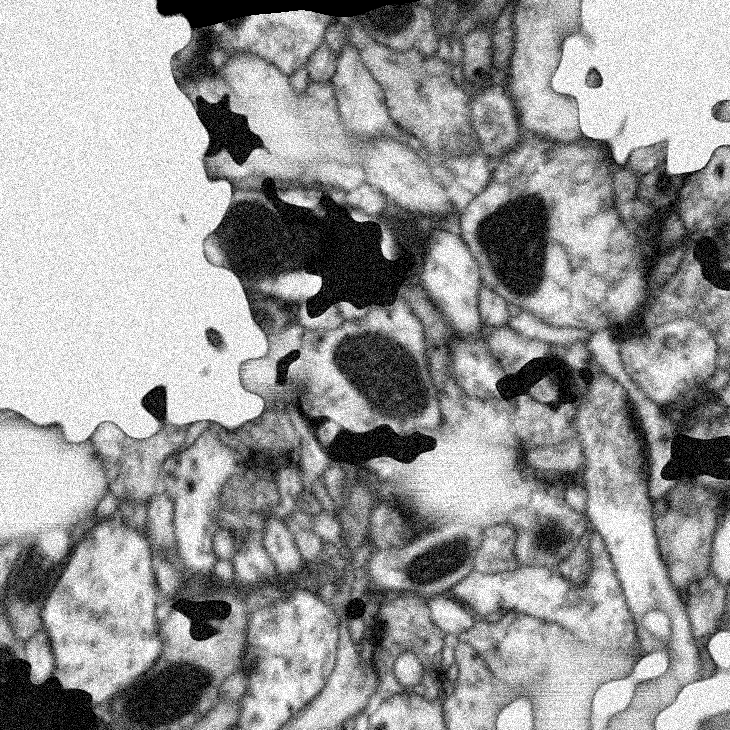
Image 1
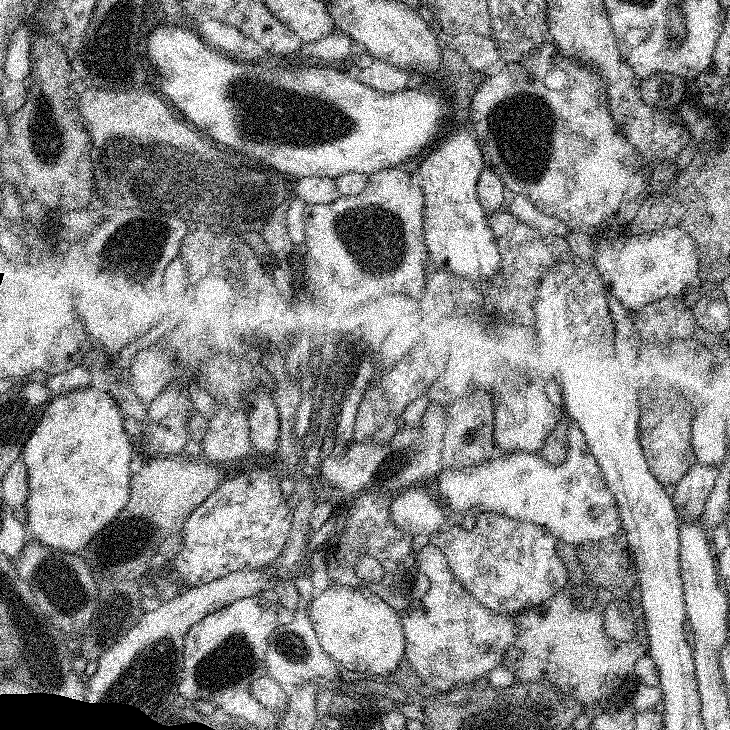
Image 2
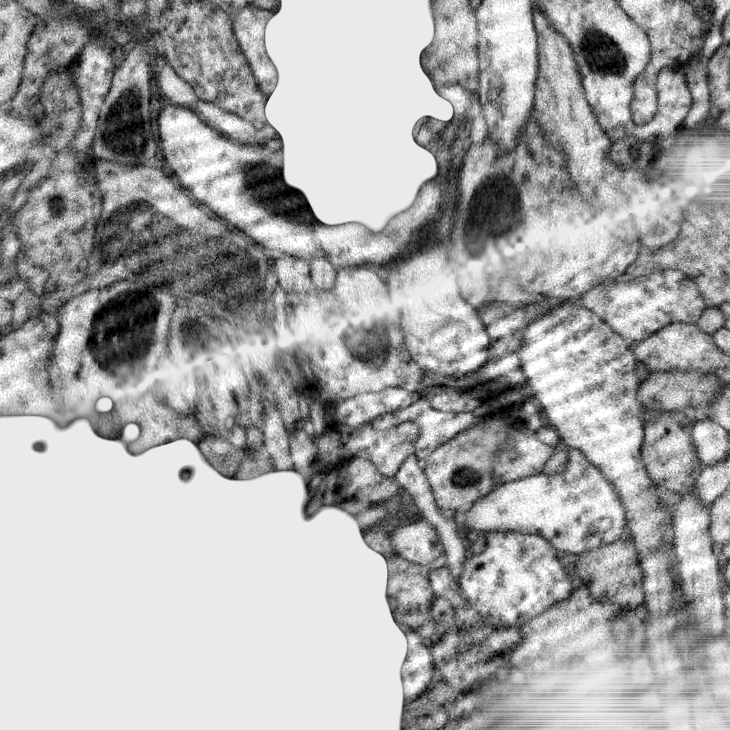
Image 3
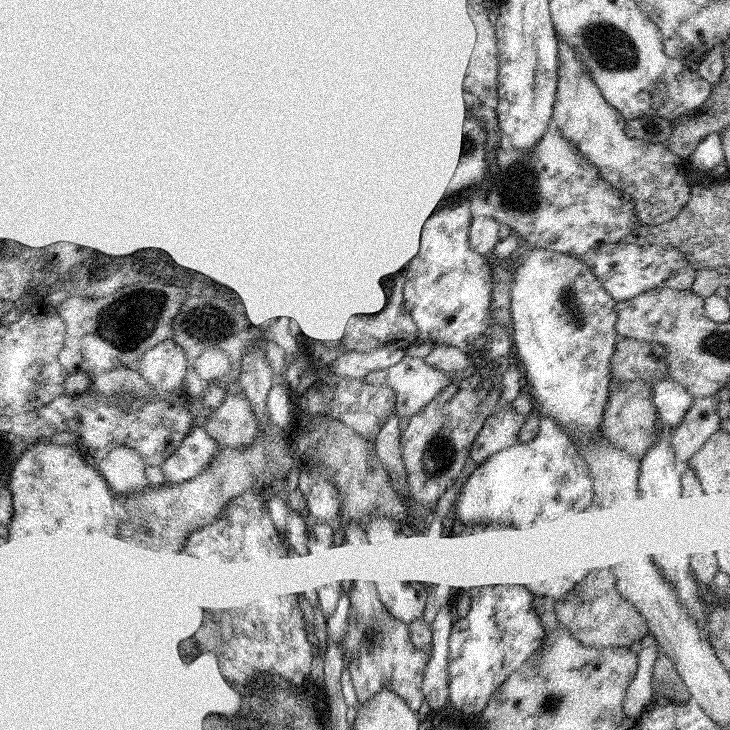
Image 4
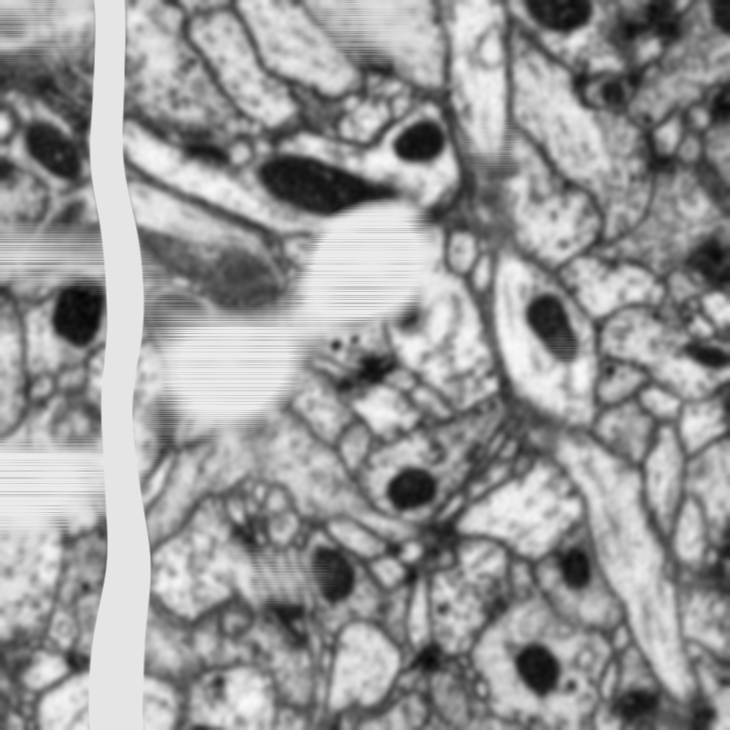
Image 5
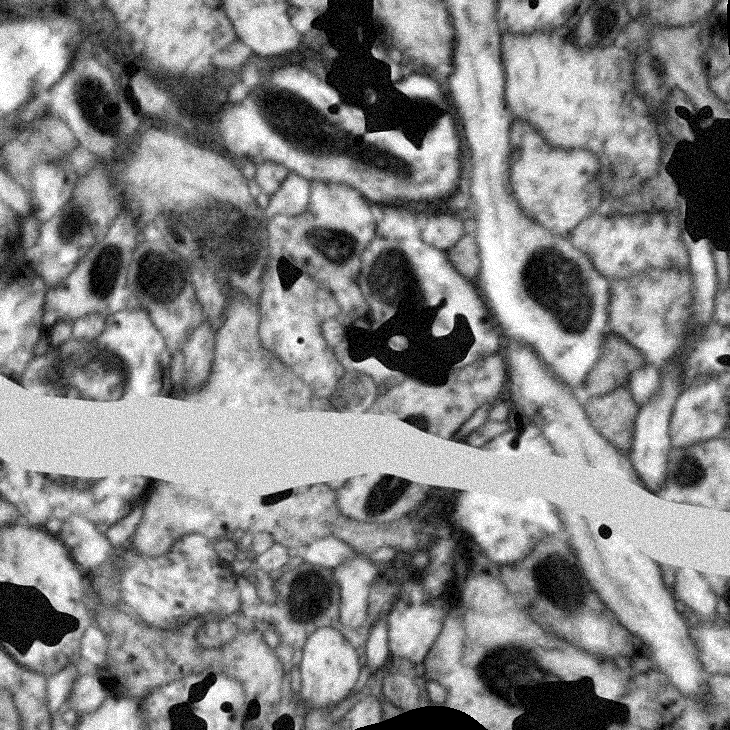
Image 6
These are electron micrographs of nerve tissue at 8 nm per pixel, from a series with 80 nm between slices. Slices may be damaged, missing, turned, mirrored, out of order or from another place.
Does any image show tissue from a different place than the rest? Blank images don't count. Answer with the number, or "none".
none

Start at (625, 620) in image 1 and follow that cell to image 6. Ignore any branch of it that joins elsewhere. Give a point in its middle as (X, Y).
(506, 508)

